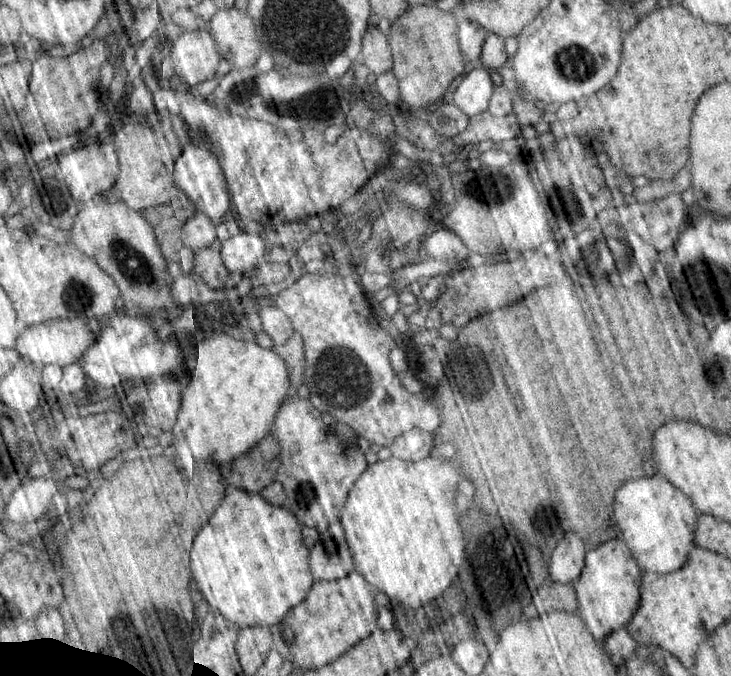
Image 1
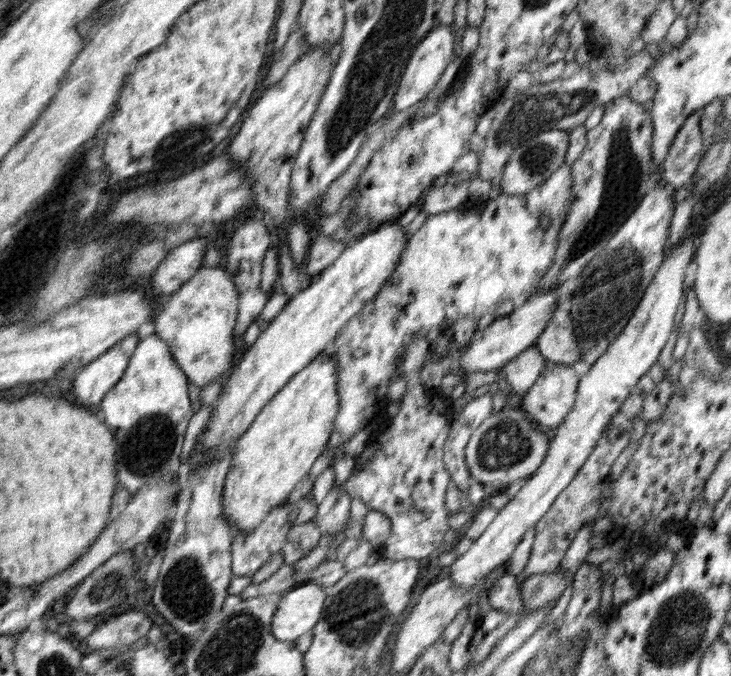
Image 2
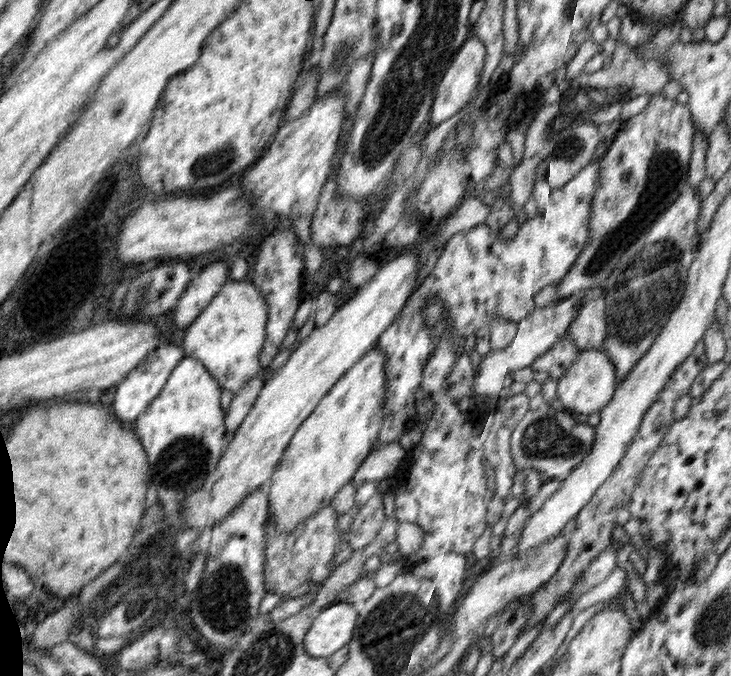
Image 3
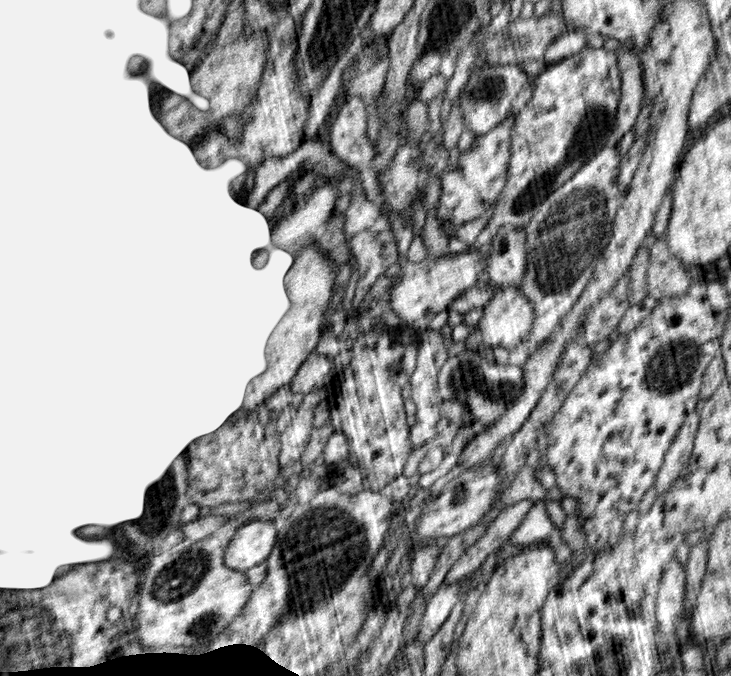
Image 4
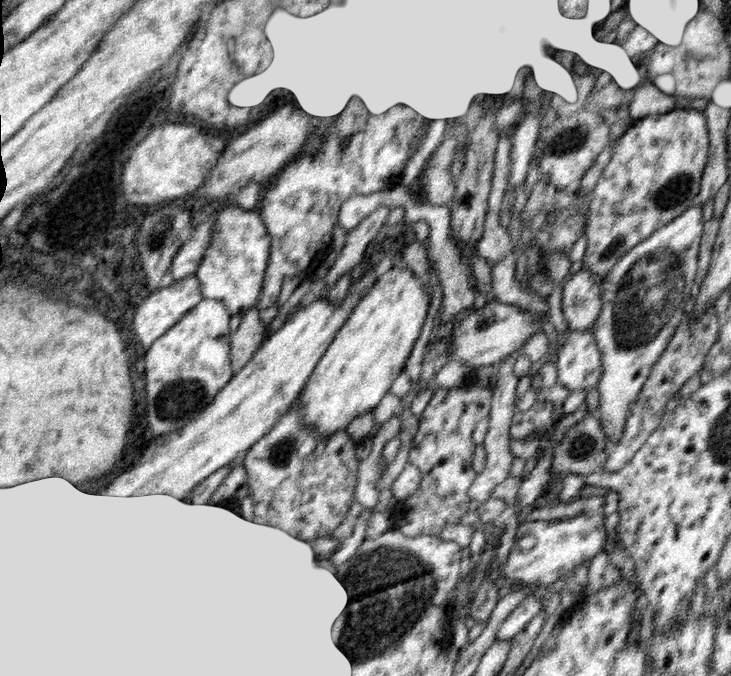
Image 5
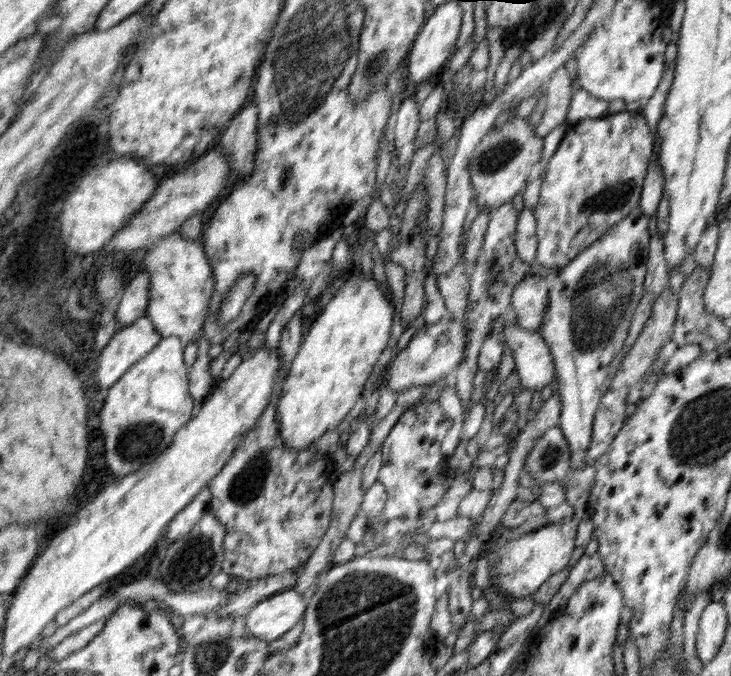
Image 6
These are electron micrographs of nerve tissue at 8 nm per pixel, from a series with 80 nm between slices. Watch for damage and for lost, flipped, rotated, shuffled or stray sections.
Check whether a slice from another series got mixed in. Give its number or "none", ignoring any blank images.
1

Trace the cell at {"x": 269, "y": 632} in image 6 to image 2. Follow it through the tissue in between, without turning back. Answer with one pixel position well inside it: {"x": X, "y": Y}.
{"x": 299, "y": 611}

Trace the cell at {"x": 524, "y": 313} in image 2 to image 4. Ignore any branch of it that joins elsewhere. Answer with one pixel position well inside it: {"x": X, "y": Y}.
{"x": 421, "y": 291}

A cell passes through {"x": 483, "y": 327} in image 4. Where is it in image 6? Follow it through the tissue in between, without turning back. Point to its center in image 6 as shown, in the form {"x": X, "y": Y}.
{"x": 534, "y": 363}

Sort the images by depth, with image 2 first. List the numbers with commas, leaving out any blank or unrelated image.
2, 3, 4, 5, 6

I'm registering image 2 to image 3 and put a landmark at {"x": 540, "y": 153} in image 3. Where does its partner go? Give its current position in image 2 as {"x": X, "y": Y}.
{"x": 507, "y": 137}

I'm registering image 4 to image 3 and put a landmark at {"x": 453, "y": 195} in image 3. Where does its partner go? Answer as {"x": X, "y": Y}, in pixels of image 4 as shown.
{"x": 389, "y": 112}

